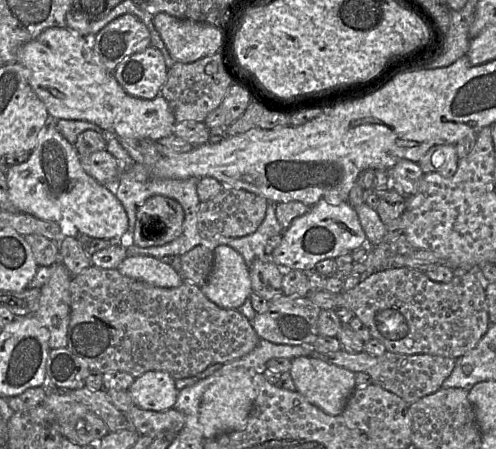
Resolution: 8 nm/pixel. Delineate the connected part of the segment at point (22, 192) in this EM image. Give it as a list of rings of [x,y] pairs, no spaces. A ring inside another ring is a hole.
[[[48,123],[40,132],[29,159],[10,166],[6,172],[9,198],[16,210],[40,220],[75,227],[92,238],[107,239],[111,245],[128,229],[127,213],[115,194],[89,176],[80,164],[74,145],[58,131],[56,123]]]

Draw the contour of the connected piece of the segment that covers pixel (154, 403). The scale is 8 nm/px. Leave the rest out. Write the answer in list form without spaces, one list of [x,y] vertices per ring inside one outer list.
[[[148,371],[135,378],[128,391],[134,406],[157,412],[173,408],[178,394],[175,379],[164,371]]]

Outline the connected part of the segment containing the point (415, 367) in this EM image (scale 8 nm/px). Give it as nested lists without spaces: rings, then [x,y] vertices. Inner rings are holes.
[[[342,349],[328,353],[313,352],[310,356],[354,373],[365,372],[372,378],[373,384],[396,394],[409,405],[441,389],[443,382],[452,373],[456,362],[455,358],[430,354],[406,355],[386,351],[380,356],[373,356],[364,351],[348,353]]]

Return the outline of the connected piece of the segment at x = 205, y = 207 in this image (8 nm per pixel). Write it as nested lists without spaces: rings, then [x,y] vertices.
[[[223,186],[212,199],[200,202],[197,212],[197,227],[205,238],[239,238],[254,233],[264,220],[270,202],[255,193]]]

